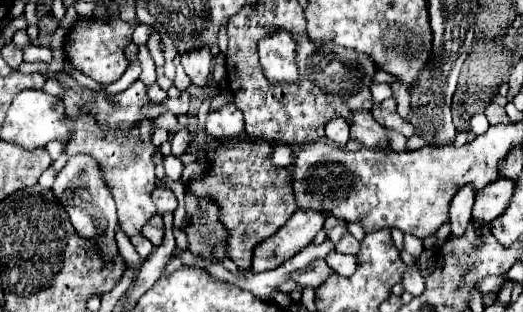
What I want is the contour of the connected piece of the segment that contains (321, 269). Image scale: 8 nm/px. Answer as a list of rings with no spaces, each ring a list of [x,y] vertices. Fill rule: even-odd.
[[[314,260],[308,268],[304,268],[304,270],[300,270],[300,272],[294,272],[294,274],[292,274],[292,280],[300,282],[302,286],[318,288],[318,286],[322,286],[322,284],[328,280],[330,274],[332,274],[332,270],[328,268],[326,260]]]

